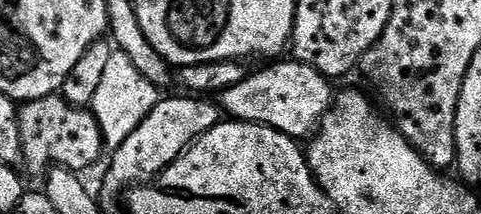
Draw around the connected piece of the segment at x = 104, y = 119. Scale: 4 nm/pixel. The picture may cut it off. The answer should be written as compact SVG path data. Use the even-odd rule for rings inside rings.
M119 51L111 55L91 106L92 115L101 128L101 138L105 141L106 150L114 151L119 148L120 144L126 142L127 137L147 119L158 103L157 93L159 93L158 86L152 85L141 75L135 63L127 59L127 55Z

